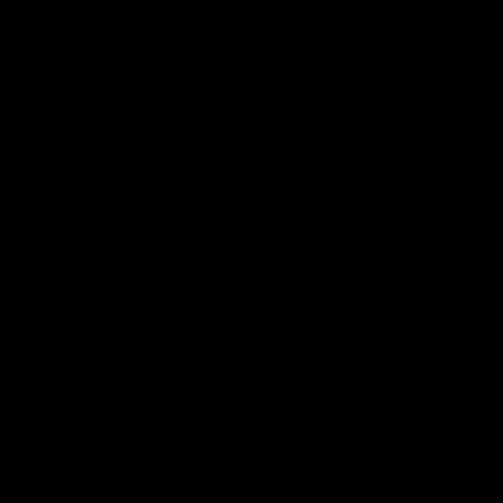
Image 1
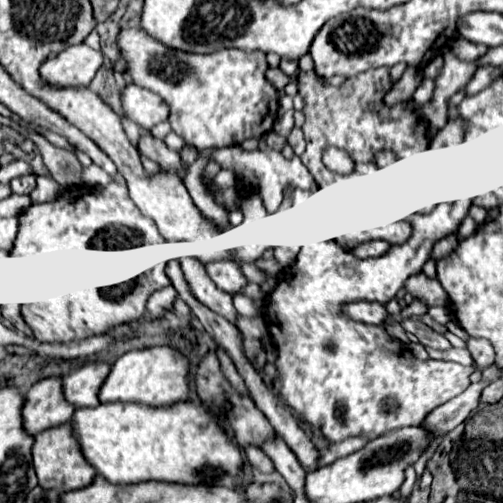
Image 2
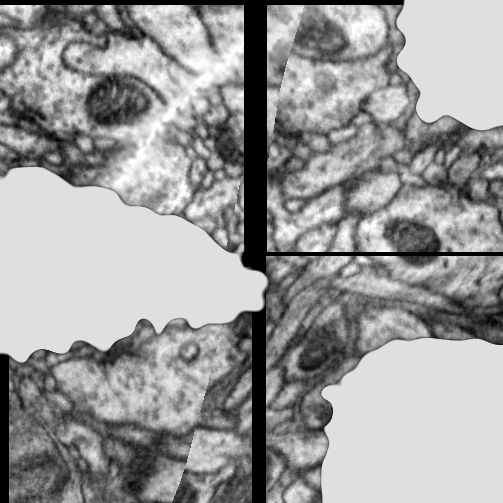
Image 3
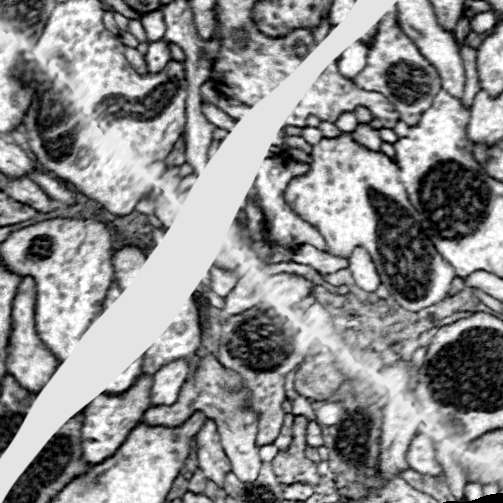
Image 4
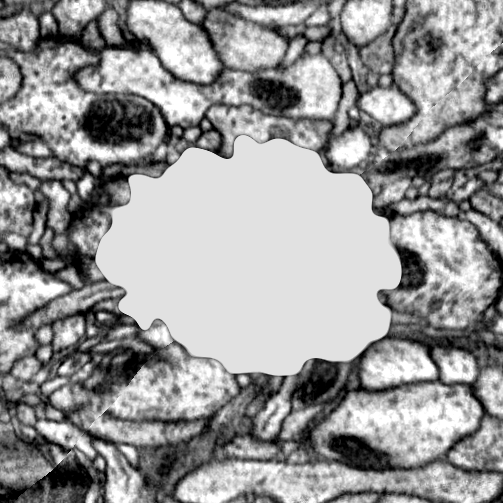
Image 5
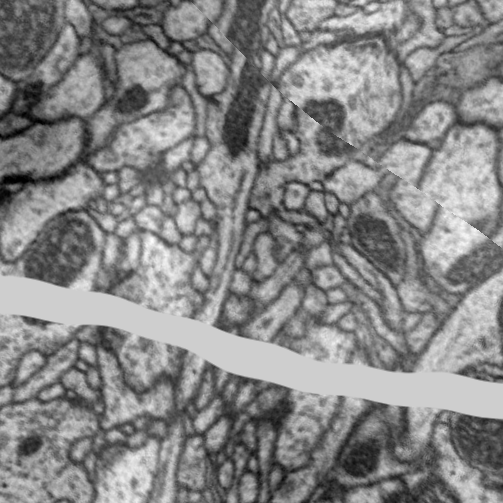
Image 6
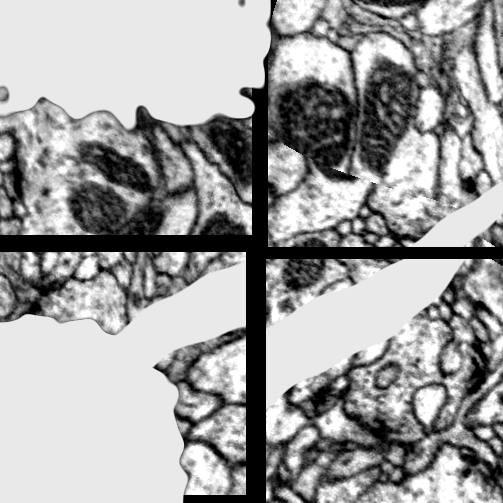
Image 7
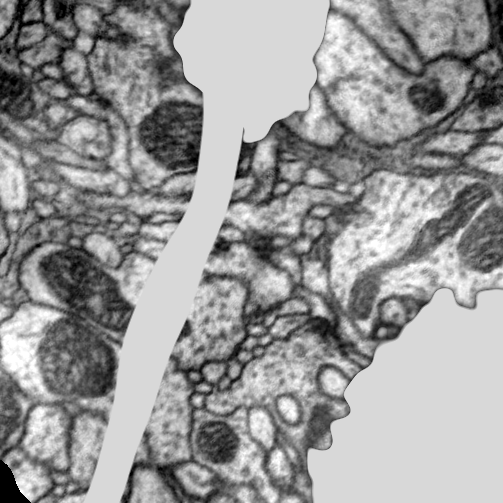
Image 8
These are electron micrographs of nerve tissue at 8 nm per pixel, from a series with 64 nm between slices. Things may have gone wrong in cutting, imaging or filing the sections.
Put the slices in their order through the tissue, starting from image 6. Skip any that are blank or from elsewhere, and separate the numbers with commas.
6, 5, 3, 2, 7, 8, 4

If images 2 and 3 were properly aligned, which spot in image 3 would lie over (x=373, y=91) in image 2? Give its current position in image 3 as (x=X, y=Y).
(x=101, y=154)

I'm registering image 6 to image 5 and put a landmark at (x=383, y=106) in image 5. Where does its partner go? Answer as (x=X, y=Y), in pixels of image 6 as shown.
(x=192, y=22)

